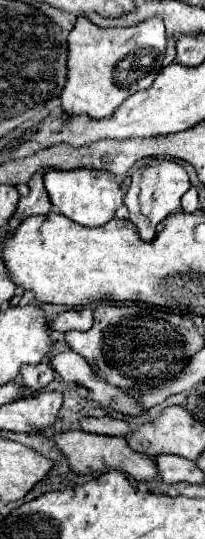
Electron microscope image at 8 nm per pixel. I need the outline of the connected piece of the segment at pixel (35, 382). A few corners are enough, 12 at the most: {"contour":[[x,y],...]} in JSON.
{"contour":[[39,362],[19,370],[33,390],[45,388],[55,378],[51,364]]}

